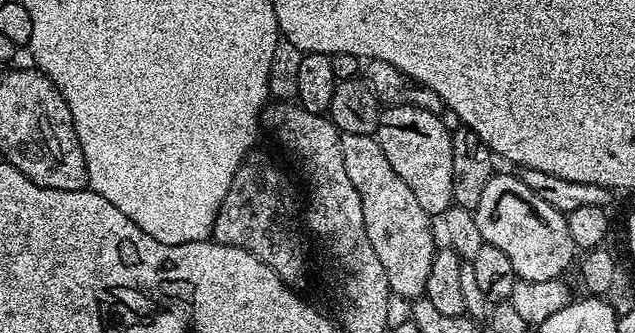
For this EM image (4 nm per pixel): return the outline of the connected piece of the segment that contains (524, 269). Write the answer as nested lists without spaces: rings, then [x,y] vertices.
[[[495,172],[488,180],[484,193],[480,196],[480,204],[472,212],[474,222],[478,225],[483,242],[500,248],[500,252],[508,255],[515,275],[521,280],[552,280],[562,278],[565,270],[569,268],[570,261],[576,255],[576,247],[572,236],[568,236],[566,215],[562,214],[548,200],[540,200],[528,184],[524,184],[517,173],[502,174]]]

